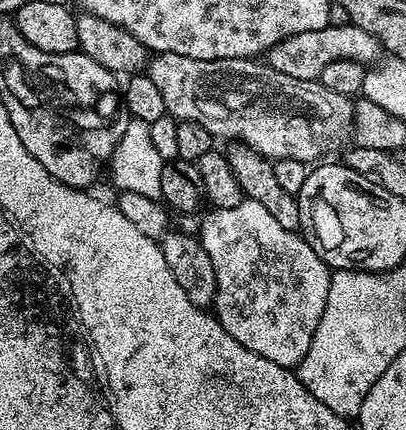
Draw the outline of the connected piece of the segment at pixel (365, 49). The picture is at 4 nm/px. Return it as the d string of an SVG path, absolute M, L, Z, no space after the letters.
M332 22L321 30L305 30L301 34L293 34L281 42L277 42L267 53L265 63L273 70L281 74L289 74L289 78L301 78L302 80L318 80L321 70L329 66L329 62L337 62L341 59L356 60L368 66L381 53L381 45L377 37L359 29L350 22Z

